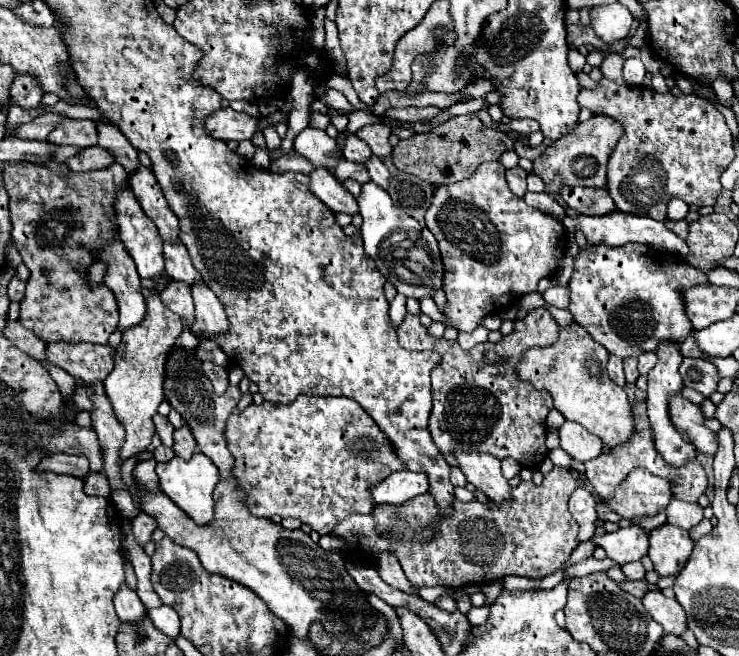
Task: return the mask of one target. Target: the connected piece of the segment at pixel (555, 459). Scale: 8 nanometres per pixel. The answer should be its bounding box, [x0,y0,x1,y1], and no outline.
[549,448,572,468]

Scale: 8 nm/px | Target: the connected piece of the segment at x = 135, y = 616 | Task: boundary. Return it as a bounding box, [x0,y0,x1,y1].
[115,585,147,623]

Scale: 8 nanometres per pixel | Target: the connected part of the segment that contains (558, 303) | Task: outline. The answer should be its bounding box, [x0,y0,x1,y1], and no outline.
[543,285,569,309]

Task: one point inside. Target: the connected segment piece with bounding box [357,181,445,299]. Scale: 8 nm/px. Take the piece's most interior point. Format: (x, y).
(407, 254)

